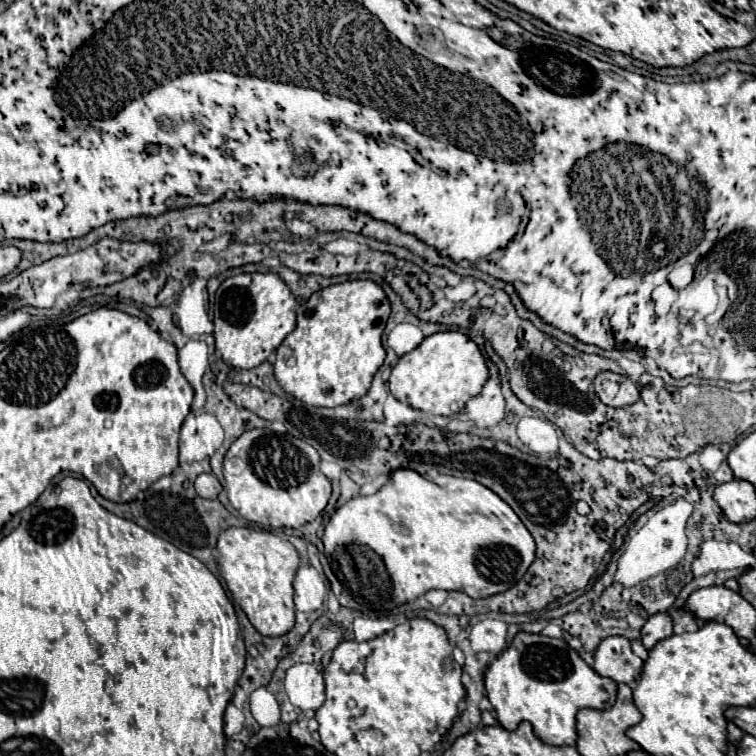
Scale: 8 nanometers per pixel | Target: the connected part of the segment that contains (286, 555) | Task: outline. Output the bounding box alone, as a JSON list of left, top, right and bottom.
[217,527,299,637]

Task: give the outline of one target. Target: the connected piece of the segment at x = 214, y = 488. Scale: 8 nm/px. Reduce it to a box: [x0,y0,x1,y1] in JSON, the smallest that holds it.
[195,475,221,499]

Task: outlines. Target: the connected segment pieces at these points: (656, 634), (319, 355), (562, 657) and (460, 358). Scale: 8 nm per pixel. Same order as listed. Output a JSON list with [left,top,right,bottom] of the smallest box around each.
[[641,613,673,649],[273,279,389,407],[485,633,615,745],[389,331,489,417]]

